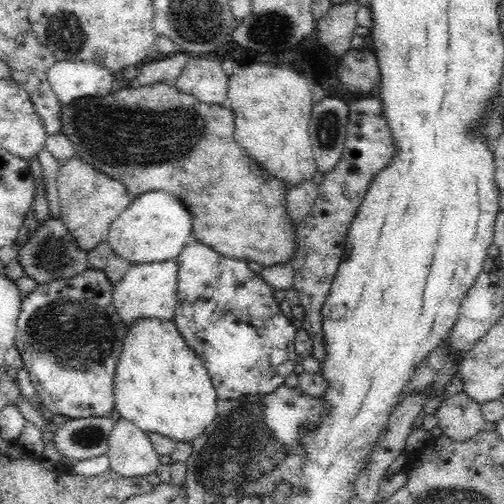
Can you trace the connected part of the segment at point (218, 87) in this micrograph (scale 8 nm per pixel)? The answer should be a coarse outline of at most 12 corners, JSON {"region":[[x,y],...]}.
{"region":[[209,55],[188,62],[175,85],[222,104],[229,75]]}

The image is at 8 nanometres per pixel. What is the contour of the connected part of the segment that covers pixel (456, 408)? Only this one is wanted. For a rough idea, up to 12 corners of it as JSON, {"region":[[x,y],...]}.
{"region":[[464,392],[450,396],[434,416],[456,442],[485,424],[481,404]]}

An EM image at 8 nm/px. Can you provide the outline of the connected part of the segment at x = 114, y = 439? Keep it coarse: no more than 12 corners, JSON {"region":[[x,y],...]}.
{"region":[[122,416],[108,444],[111,468],[147,475],[161,455],[148,433]]}

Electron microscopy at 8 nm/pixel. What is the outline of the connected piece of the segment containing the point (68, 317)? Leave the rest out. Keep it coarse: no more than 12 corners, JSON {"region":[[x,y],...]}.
{"region":[[90,267],[21,301],[15,346],[40,404],[114,408],[126,336]]}

